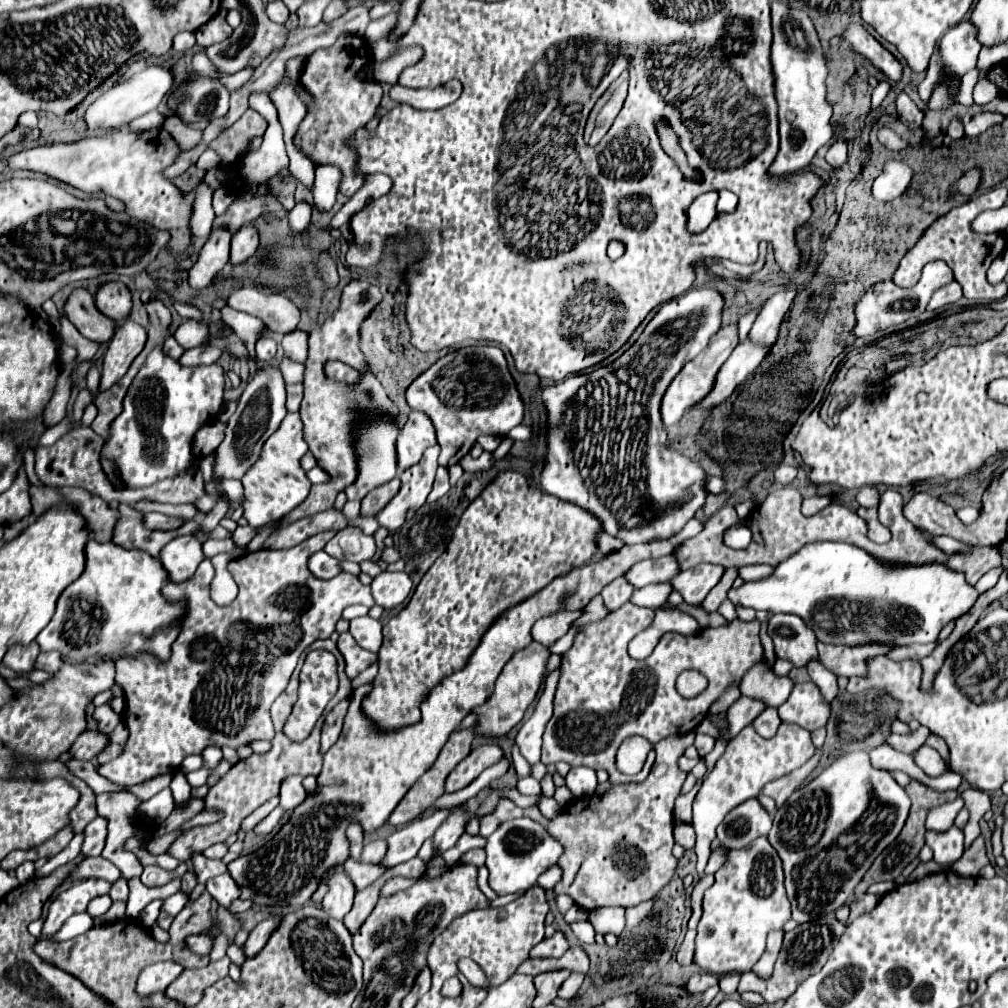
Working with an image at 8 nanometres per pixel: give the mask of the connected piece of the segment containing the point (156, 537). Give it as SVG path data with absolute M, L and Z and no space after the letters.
M120 503L118 505L120 511L120 519L114 527L112 533L112 543L120 545L120 547L128 547L128 549L144 549L148 551L152 557L160 555L160 549L172 541L178 535L184 533L196 533L202 529L202 522L198 517L186 521L182 529L178 531L150 531L144 527L144 513L136 511L132 505Z

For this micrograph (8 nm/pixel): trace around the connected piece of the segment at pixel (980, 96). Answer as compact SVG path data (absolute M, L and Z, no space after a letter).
M982 71L982 77L976 83L972 96L974 103L978 105L985 105L998 97L998 89L996 89L996 85L992 81L986 79L986 71Z

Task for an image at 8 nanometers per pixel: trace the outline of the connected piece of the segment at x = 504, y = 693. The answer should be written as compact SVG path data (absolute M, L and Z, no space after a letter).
M530 643L528 647L514 653L514 657L504 665L500 677L496 679L494 693L488 697L486 703L472 709L472 713L476 715L476 725L474 725L476 735L504 737L524 717L526 709L536 699L548 657L550 657L550 651L540 643Z

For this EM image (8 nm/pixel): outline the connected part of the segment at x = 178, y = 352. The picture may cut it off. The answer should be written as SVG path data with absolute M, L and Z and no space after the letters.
M170 335L166 341L164 341L164 349L166 349L166 355L170 355L170 357L174 357L176 361L182 357L182 353L184 353L184 347L180 347L178 345L178 341Z

